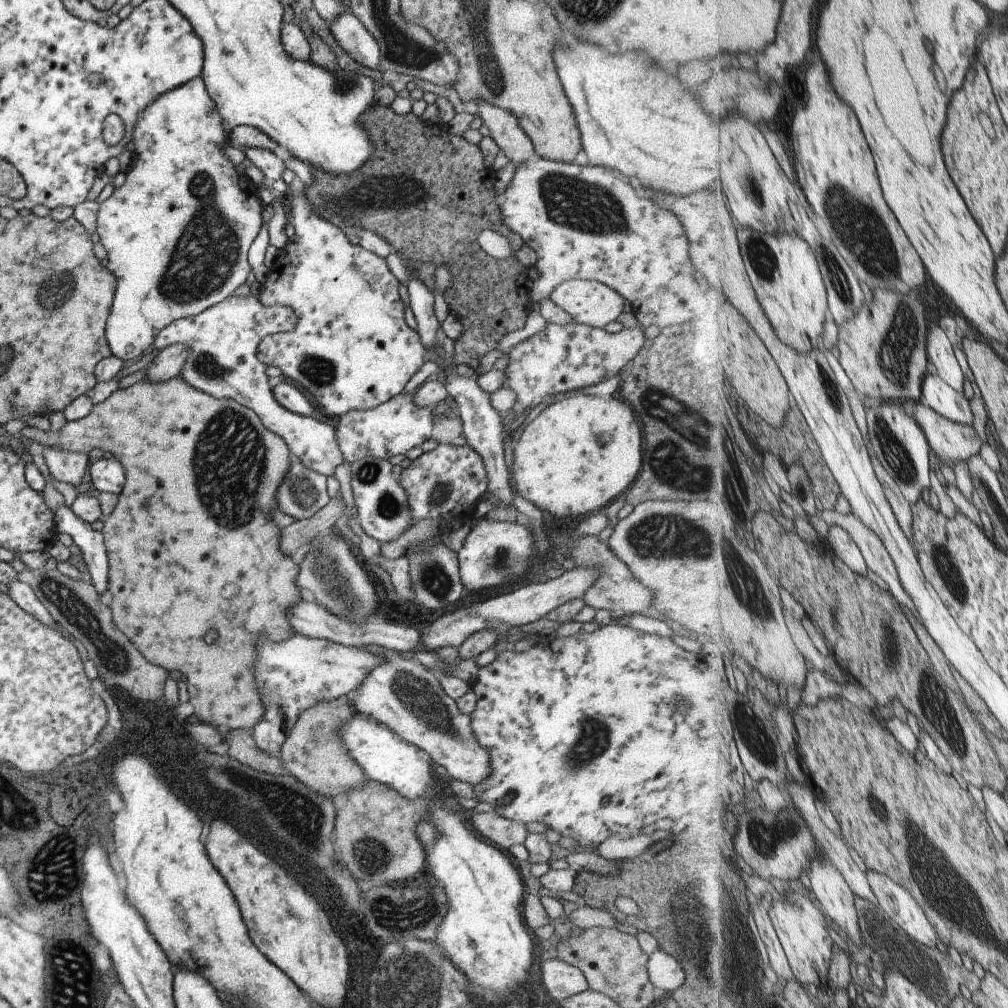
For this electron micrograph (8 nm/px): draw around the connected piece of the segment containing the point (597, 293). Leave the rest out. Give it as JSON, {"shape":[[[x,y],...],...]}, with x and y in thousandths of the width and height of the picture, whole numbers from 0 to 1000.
{"shape":[[[562,278],[550,285],[544,295],[562,312],[565,312],[569,320],[587,325],[599,325],[619,308],[619,296],[593,279]]]}

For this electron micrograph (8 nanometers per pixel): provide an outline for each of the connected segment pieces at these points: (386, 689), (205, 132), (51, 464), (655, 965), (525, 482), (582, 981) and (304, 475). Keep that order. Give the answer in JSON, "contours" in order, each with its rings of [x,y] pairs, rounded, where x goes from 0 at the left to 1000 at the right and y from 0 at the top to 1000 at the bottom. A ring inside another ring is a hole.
{"contours":[[[[360,641],[379,657],[365,667],[351,690],[351,705],[382,718],[395,730],[427,749],[428,757],[440,760],[448,774],[474,780],[488,768],[486,750],[474,738],[466,720],[466,709],[456,708],[452,695],[438,683],[436,671],[414,655],[403,655],[394,645]]],[[[200,76],[192,77],[169,91],[159,93],[149,105],[145,105],[133,123],[133,151],[131,152],[131,163],[123,179],[123,183],[118,188],[114,188],[109,195],[97,202],[96,230],[100,236],[101,244],[105,247],[107,262],[106,267],[115,276],[115,286],[113,298],[109,312],[106,315],[105,335],[110,347],[110,351],[119,357],[131,357],[143,351],[161,327],[169,319],[187,313],[192,313],[202,310],[204,306],[226,297],[232,288],[240,284],[246,278],[250,266],[247,261],[247,248],[252,240],[256,229],[260,223],[260,208],[262,202],[254,190],[253,185],[245,177],[244,170],[238,165],[232,164],[224,155],[221,148],[226,144],[227,131],[222,127],[222,119],[214,111],[214,103],[204,91]]],[[[44,442],[43,453],[51,472],[56,476],[77,485],[81,483],[81,474],[85,470],[87,451],[78,448],[63,448]]],[[[655,940],[643,949],[642,965],[648,978],[663,986],[682,975],[677,956],[671,950],[667,954],[667,947]]],[[[578,390],[567,392],[562,397],[557,397],[553,400],[544,402],[526,419],[520,427],[518,427],[515,436],[510,438],[509,442],[509,460],[507,474],[510,477],[510,482],[518,494],[522,494],[525,498],[530,500],[532,504],[535,504],[538,508],[545,508],[550,512],[563,513],[563,512],[575,512],[575,510],[583,510],[583,508],[591,508],[594,504],[601,504],[607,498],[611,496],[613,491],[621,487],[633,472],[633,466],[635,466],[635,454],[637,454],[637,435],[635,435],[635,423],[633,423],[633,417],[629,413],[626,405],[623,405],[617,397],[613,395],[592,395],[589,392],[579,392]]],[[[554,949],[542,952],[538,956],[536,968],[540,974],[540,982],[546,984],[546,988],[550,990],[550,997],[570,986],[577,986],[585,980],[583,972],[575,960],[571,960],[565,954],[560,954]]],[[[290,457],[286,470],[282,472],[274,498],[276,505],[292,516],[312,512],[327,497],[323,487],[323,471],[304,464],[300,458]]]]}

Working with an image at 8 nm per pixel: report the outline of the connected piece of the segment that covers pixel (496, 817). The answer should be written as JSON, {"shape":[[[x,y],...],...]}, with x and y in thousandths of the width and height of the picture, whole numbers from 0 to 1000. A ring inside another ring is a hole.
{"shape":[[[490,805],[470,807],[464,812],[467,821],[484,831],[494,843],[504,843],[506,839],[518,837],[525,828],[521,816],[504,813]]]}

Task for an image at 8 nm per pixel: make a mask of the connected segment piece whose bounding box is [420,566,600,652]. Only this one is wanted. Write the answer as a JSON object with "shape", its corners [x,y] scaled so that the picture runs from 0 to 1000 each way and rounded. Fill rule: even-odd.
{"shape":[[[589,562],[570,563],[552,574],[527,578],[513,585],[510,583],[507,588],[498,589],[479,597],[471,597],[464,602],[456,602],[434,613],[429,619],[417,625],[417,637],[423,645],[434,647],[437,643],[442,641],[454,643],[464,631],[479,625],[488,625],[489,630],[491,626],[493,628],[504,627],[508,623],[517,623],[536,615],[539,611],[543,611],[544,607],[558,601],[558,599],[562,599],[562,597],[565,597],[565,595],[578,593],[580,587],[585,583],[585,579],[591,577],[593,569],[595,567]]]}

